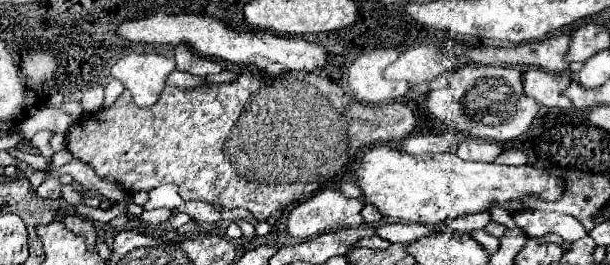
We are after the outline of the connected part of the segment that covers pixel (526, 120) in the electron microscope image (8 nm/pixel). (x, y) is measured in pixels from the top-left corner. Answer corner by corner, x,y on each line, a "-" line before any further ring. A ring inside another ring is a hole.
464,66
450,76
446,88
430,90
426,104
444,124
454,126
466,136
488,142
518,138
530,128
538,112
538,104
532,98
526,98
522,90
522,74
512,66

